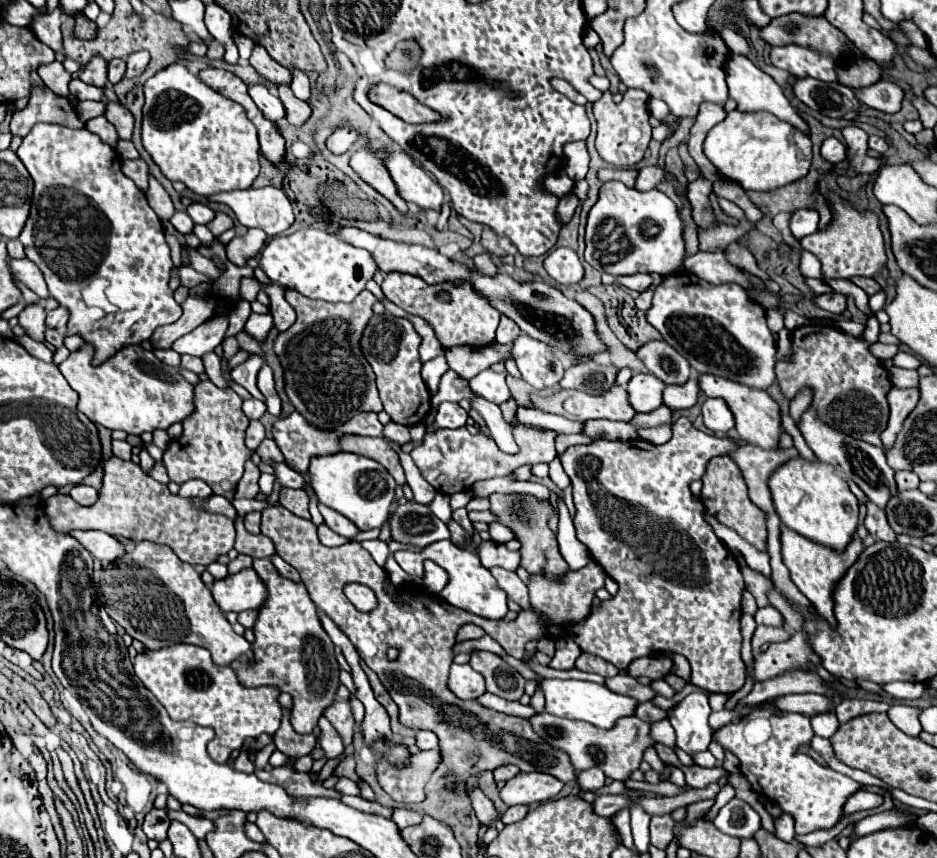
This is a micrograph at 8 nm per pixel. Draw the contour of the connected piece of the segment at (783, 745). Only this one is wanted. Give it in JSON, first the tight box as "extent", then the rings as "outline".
{"extent":[714,708,864,834],"outline":[[[772,708],[750,712],[742,722],[724,726],[714,738],[740,758],[740,772],[750,782],[752,790],[760,796],[774,800],[782,806],[784,814],[794,818],[796,834],[808,834],[814,830],[830,830],[844,818],[846,800],[864,788],[864,784],[820,766],[810,756],[800,754],[798,748],[810,742],[814,730],[810,718],[804,714],[782,714]]]}

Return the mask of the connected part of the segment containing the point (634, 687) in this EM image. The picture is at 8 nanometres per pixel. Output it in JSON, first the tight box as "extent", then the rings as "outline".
{"extent":[606,674,658,702],"outline":[[[618,674],[614,678],[608,678],[606,680],[606,686],[618,694],[624,694],[624,696],[632,696],[632,698],[638,698],[640,702],[648,702],[652,698],[656,698],[658,694],[650,688],[650,686],[644,686],[640,684],[636,678],[630,678],[626,674]]]}

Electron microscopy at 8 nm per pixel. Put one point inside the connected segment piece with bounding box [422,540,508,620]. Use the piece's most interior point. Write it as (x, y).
(471, 587)

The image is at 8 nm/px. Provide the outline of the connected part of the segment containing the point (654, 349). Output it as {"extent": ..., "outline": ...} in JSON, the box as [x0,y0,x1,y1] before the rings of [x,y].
{"extent":[636,340,690,384],"outline":[[[664,340],[648,342],[636,356],[664,384],[686,384],[690,378],[690,364],[686,358],[672,350],[672,346],[668,346]]]}

